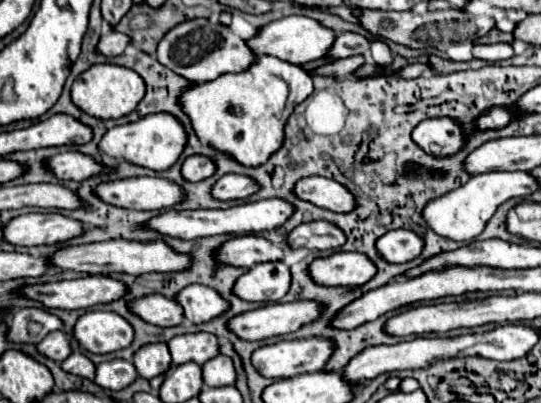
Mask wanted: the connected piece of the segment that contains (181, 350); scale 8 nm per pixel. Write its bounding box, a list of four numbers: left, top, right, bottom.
[167,333,219,367]

